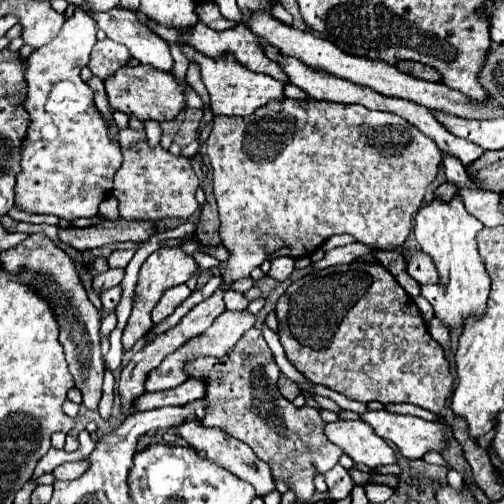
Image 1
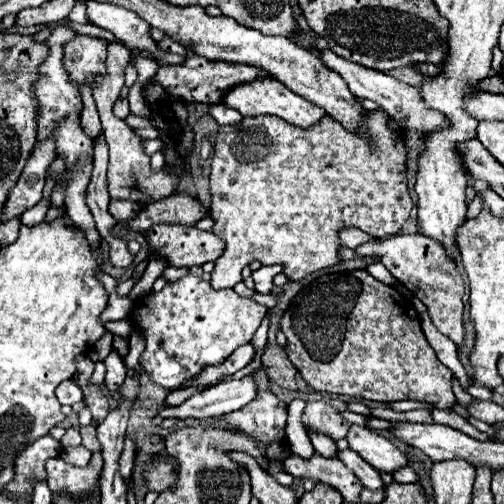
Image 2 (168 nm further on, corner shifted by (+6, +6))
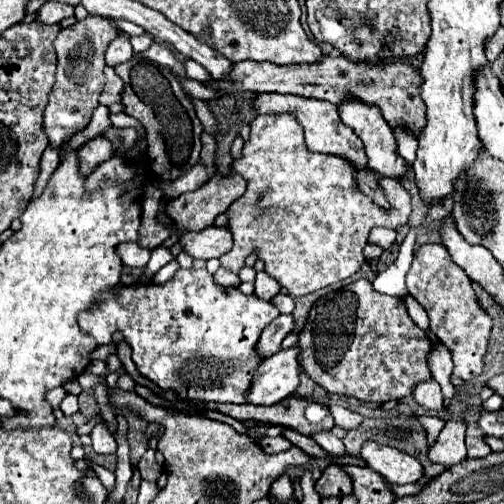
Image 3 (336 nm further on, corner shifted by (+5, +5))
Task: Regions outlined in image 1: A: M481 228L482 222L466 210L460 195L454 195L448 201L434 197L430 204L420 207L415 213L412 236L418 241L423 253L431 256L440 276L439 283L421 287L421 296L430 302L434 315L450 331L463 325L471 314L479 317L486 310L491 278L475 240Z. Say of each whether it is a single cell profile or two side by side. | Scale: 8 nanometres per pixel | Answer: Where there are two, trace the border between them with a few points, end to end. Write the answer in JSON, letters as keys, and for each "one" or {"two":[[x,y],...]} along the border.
{"A":"one"}

